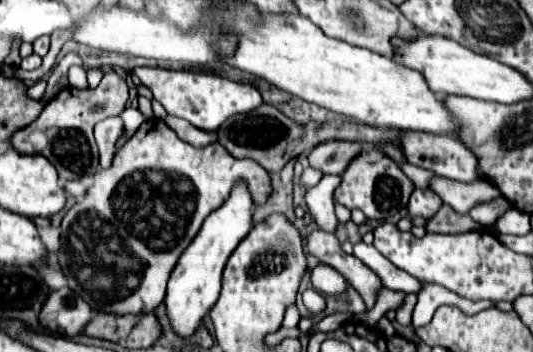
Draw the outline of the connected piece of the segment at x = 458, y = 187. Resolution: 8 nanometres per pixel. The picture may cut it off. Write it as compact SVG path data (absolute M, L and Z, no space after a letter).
M436 176L430 180L430 190L438 192L438 196L460 214L468 214L468 210L472 210L482 200L492 200L496 196L502 196L500 190L486 180L458 182L458 180L442 178L442 176Z

